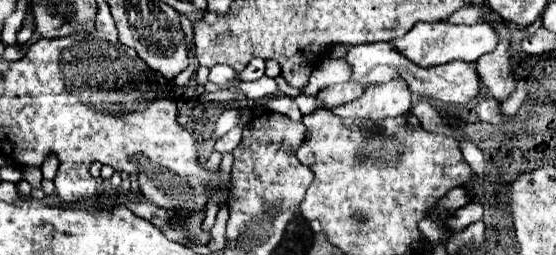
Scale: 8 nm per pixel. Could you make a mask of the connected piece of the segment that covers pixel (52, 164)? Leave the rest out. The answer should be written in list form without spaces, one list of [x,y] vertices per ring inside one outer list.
[[[46,156],[46,160],[42,162],[42,174],[46,180],[52,180],[56,176],[56,170],[58,170],[58,158],[54,156]]]

